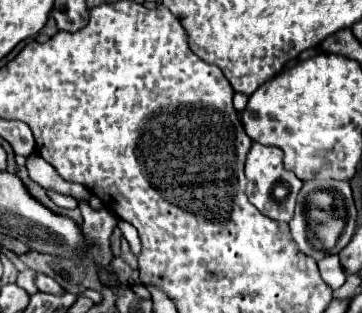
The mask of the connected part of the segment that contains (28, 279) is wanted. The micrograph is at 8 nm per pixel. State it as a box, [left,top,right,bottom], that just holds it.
[16,270,38,294]

